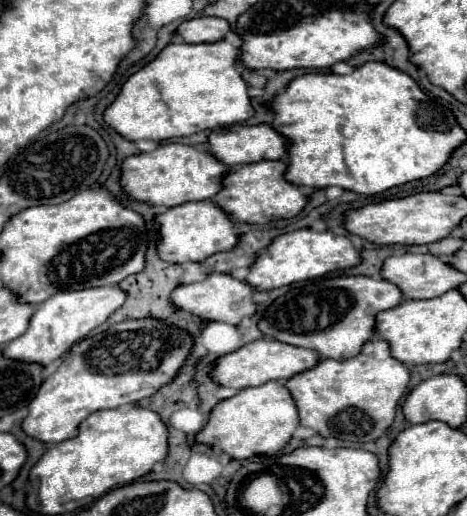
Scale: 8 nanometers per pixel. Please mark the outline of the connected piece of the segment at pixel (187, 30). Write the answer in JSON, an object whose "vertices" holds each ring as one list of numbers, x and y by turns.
{"vertices":[[195,17,179,27,179,37,187,43,215,43,229,33,229,21,219,17]]}

